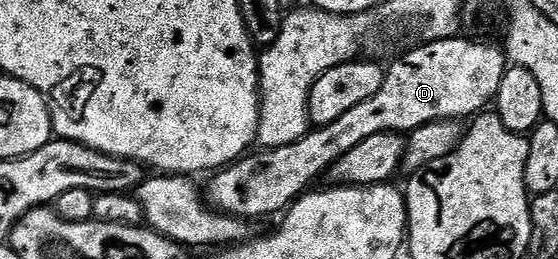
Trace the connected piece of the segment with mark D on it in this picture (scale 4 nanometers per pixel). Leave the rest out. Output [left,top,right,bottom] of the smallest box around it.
[205,37,509,221]

